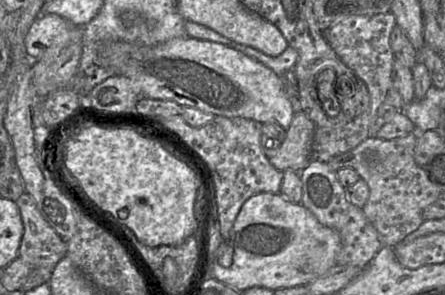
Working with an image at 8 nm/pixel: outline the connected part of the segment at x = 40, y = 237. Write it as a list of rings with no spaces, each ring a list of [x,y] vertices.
[[[24,192],[16,201],[24,233],[18,257],[33,268],[54,269],[67,254],[67,244],[43,218],[33,197]]]

